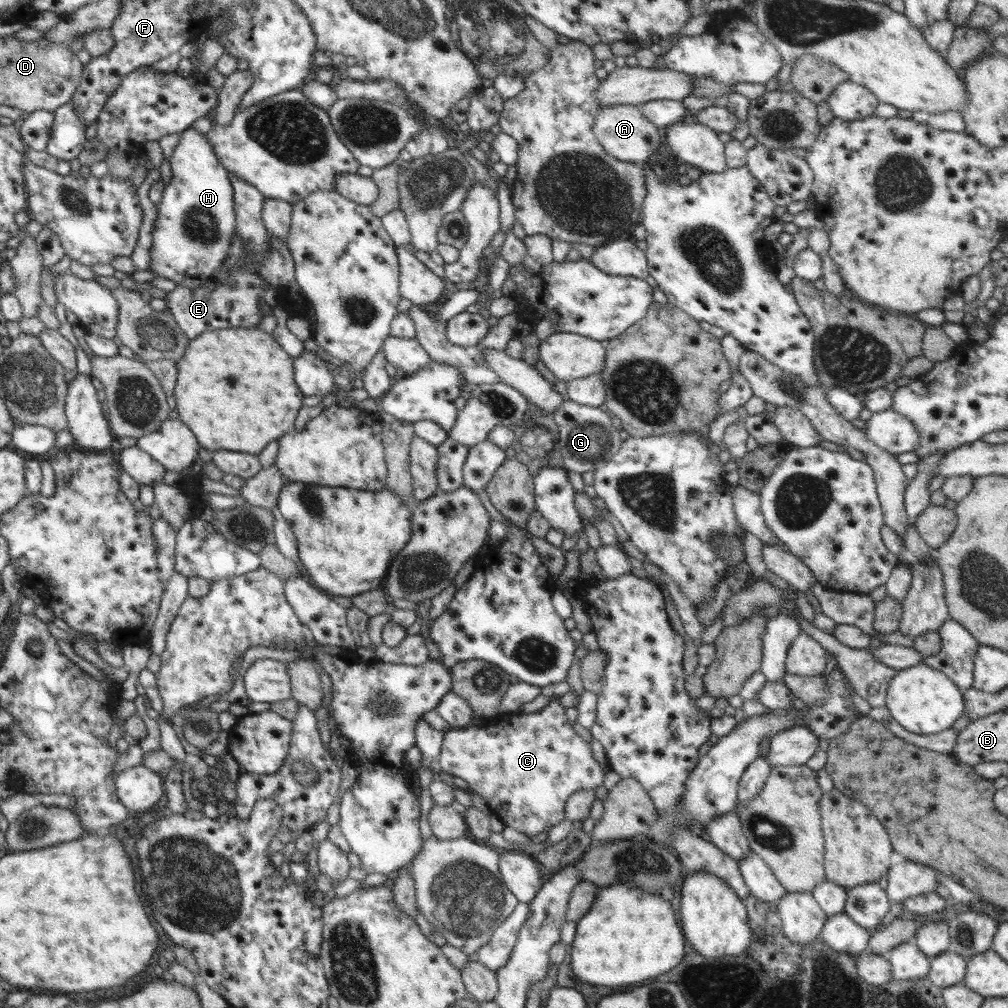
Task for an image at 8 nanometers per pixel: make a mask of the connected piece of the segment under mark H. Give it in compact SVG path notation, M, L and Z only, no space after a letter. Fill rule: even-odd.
M192 128L180 132L180 142L171 158L172 179L164 187L162 201L151 233L150 271L189 289L199 288L206 278L214 278L232 246L237 230L233 186L228 172L214 156L213 146Z

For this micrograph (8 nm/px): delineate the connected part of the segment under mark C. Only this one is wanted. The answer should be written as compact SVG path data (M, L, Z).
M559 696L550 697L550 703L534 713L499 714L486 726L474 725L444 734L438 758L442 770L468 782L468 789L486 800L492 814L505 826L515 828L528 837L549 831L564 819L564 806L574 792L603 785L605 771L592 755L591 743L580 737L566 716L566 709L559 703Z

